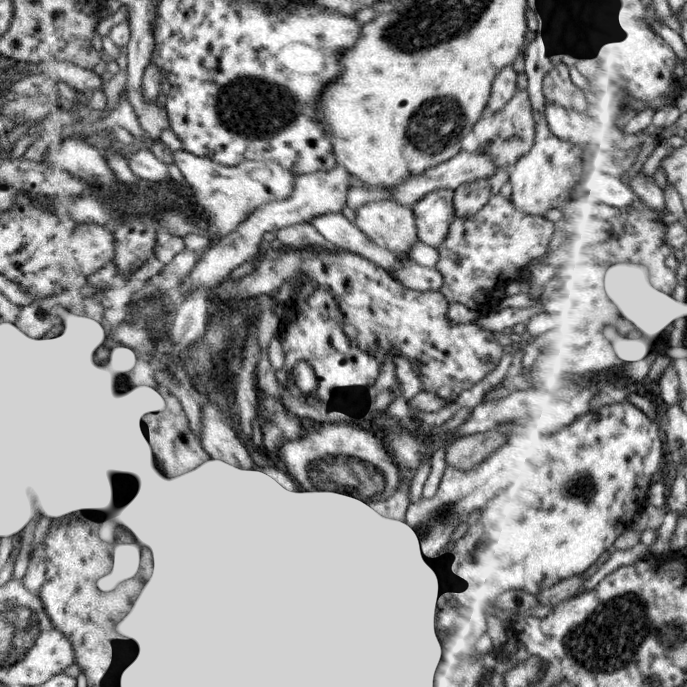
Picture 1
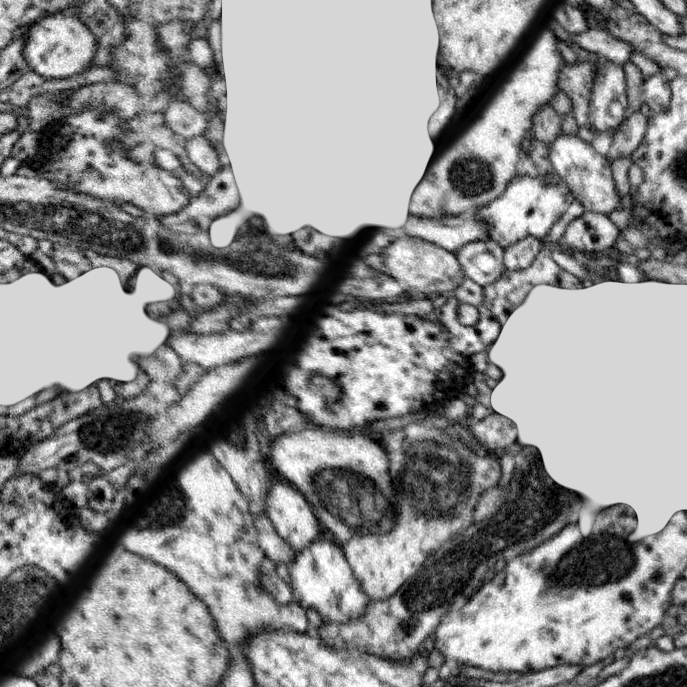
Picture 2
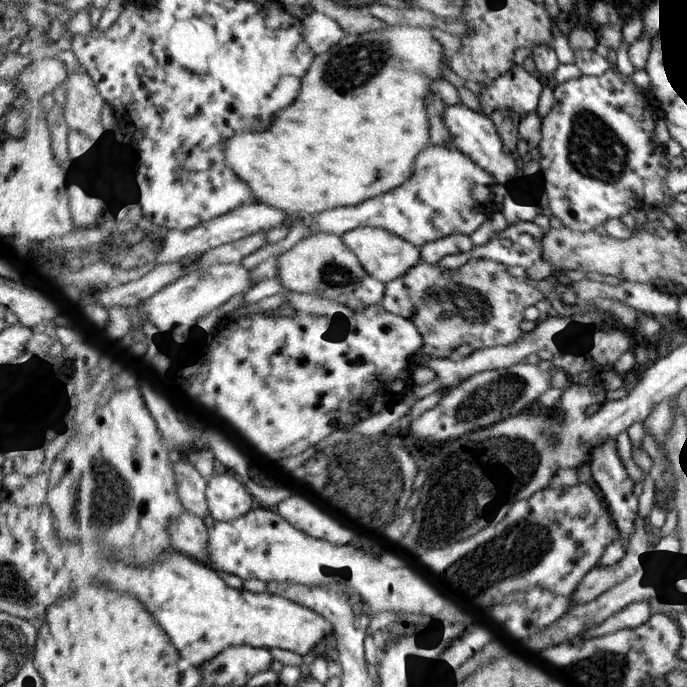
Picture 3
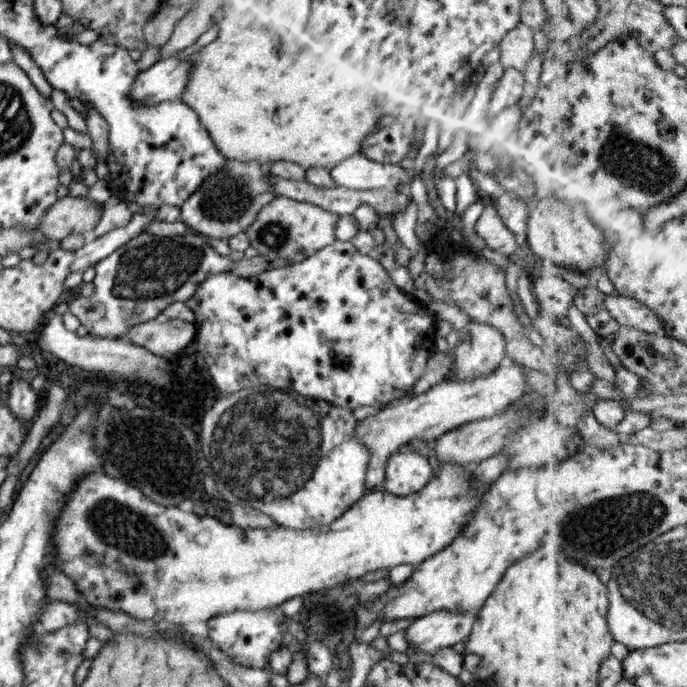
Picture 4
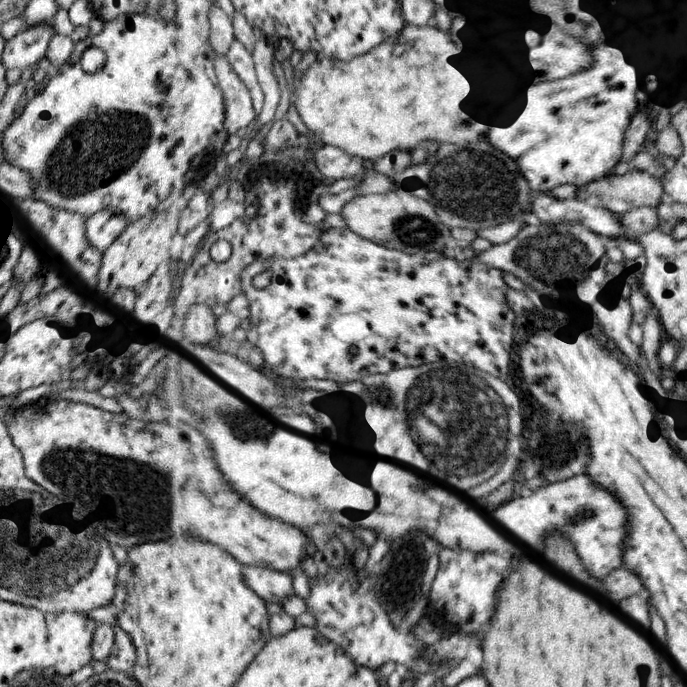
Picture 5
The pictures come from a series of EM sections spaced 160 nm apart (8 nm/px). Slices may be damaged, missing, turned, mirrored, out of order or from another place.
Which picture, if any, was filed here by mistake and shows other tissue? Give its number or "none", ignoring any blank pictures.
none

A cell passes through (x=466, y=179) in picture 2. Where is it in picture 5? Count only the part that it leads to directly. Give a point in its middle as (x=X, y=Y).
(x=411, y=89)

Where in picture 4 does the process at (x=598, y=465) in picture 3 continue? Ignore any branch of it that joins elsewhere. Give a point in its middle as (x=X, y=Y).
(x=21, y=399)

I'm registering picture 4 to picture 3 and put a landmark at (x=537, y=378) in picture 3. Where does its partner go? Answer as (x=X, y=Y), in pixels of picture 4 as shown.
(x=80, y=352)

